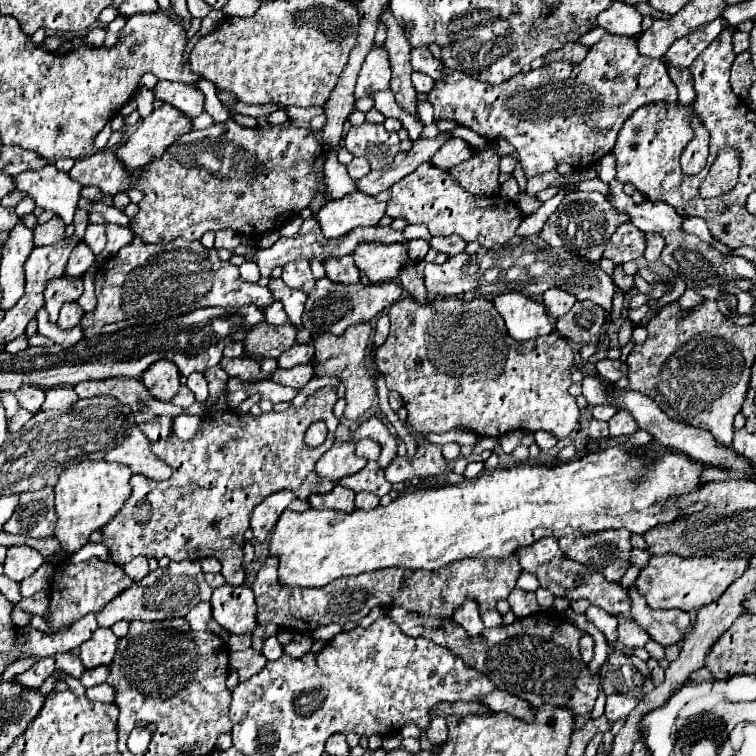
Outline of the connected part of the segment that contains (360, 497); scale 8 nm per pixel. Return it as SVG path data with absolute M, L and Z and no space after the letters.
M356 493L356 507L358 509L364 509L364 511L370 511L374 507L378 507L378 497L372 495L372 493Z

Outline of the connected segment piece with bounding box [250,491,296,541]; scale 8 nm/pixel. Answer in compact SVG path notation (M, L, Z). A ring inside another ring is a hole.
M278 491L278 493L268 495L260 505L256 505L256 509L252 511L252 517L250 517L250 529L254 531L256 541L264 541L270 535L280 513L288 507L288 503L292 499L296 499L294 493Z

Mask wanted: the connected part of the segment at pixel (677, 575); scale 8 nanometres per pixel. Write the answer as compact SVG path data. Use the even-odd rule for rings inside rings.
M652 555L646 567L640 569L634 589L648 601L652 609L700 609L718 599L732 581L736 581L748 569L748 559L712 559L712 557L676 557L676 555Z

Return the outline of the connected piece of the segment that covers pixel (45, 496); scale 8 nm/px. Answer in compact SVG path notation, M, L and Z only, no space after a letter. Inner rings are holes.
M46 487L34 493L20 495L20 507L14 511L12 519L4 523L6 533L26 535L26 537L52 537L56 525L54 513L54 491Z

